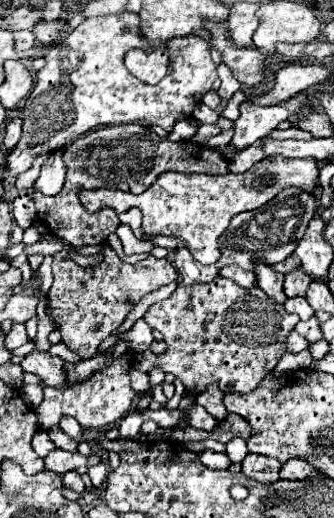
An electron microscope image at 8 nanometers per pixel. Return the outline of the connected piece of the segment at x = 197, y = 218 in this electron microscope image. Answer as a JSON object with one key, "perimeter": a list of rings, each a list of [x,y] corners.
{"perimeter":[[[272,157],[258,161],[250,171],[242,175],[226,173],[226,175],[184,175],[184,173],[162,173],[158,181],[144,193],[132,195],[122,193],[118,189],[82,189],[80,203],[88,213],[96,213],[104,207],[114,209],[118,215],[138,207],[142,211],[142,229],[146,235],[156,237],[178,237],[184,241],[184,247],[204,265],[212,265],[220,259],[218,237],[228,229],[230,219],[242,211],[252,211],[264,207],[272,201],[282,189],[298,187],[302,191],[316,191],[318,167],[316,161],[306,159],[286,159],[286,157]]]}

